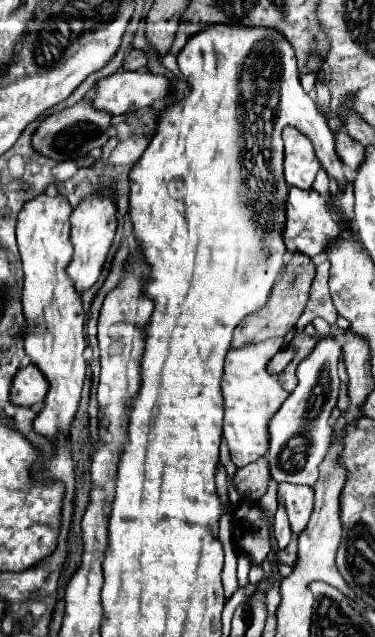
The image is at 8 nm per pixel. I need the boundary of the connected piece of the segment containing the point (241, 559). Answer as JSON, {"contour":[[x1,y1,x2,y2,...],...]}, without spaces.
{"contour":[[238,555,237,558,237,578,239,586,246,586,249,583,250,561,245,555]]}

